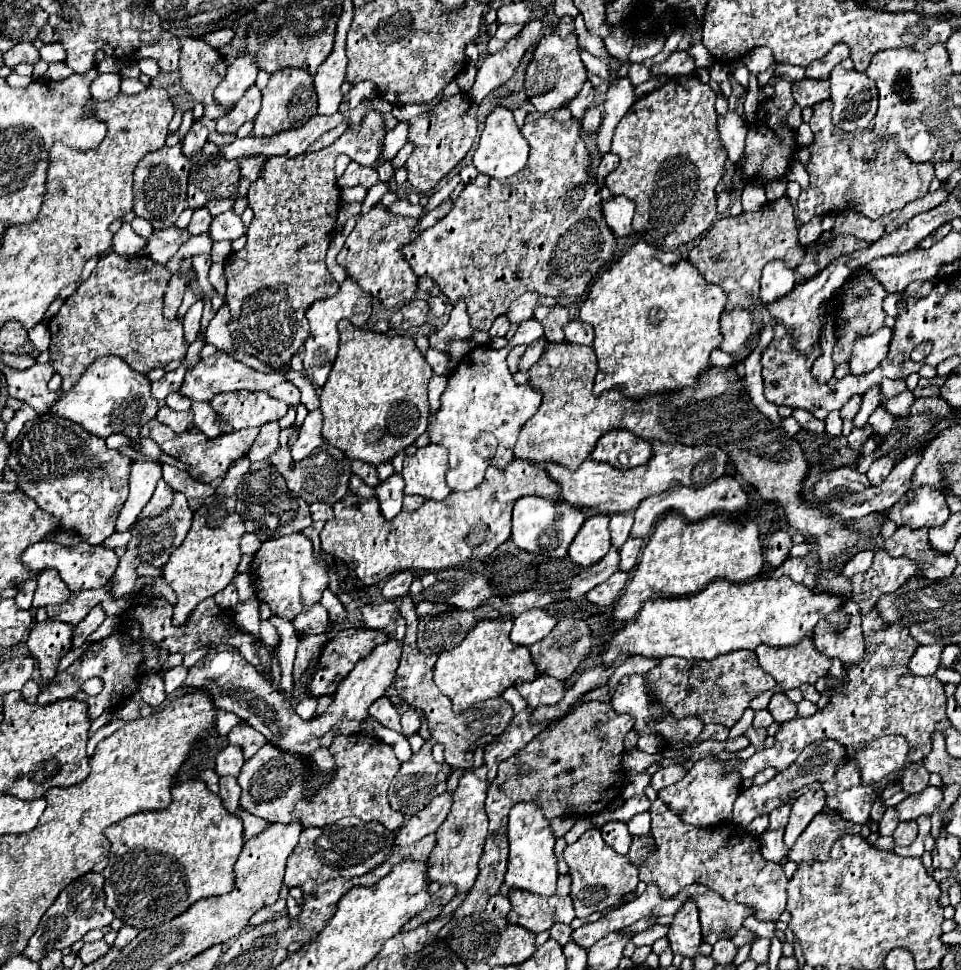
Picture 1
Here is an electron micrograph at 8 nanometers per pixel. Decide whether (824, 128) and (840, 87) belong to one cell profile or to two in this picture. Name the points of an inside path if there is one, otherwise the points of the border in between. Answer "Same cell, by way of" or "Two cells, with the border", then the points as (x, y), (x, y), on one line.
Two cells, with the border (830, 99), (834, 104), (832, 111), (833, 124), (840, 126), (841, 130), (854, 132), (855, 130), (864, 130), (869, 127)

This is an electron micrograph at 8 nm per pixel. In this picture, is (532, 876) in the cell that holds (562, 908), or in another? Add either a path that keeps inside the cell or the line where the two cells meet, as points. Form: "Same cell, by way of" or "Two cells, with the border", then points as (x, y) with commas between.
Two cells, with the border (507, 895), (508, 891), (512, 889), (528, 890), (539, 896), (553, 895), (557, 891), (557, 882), (560, 875)

